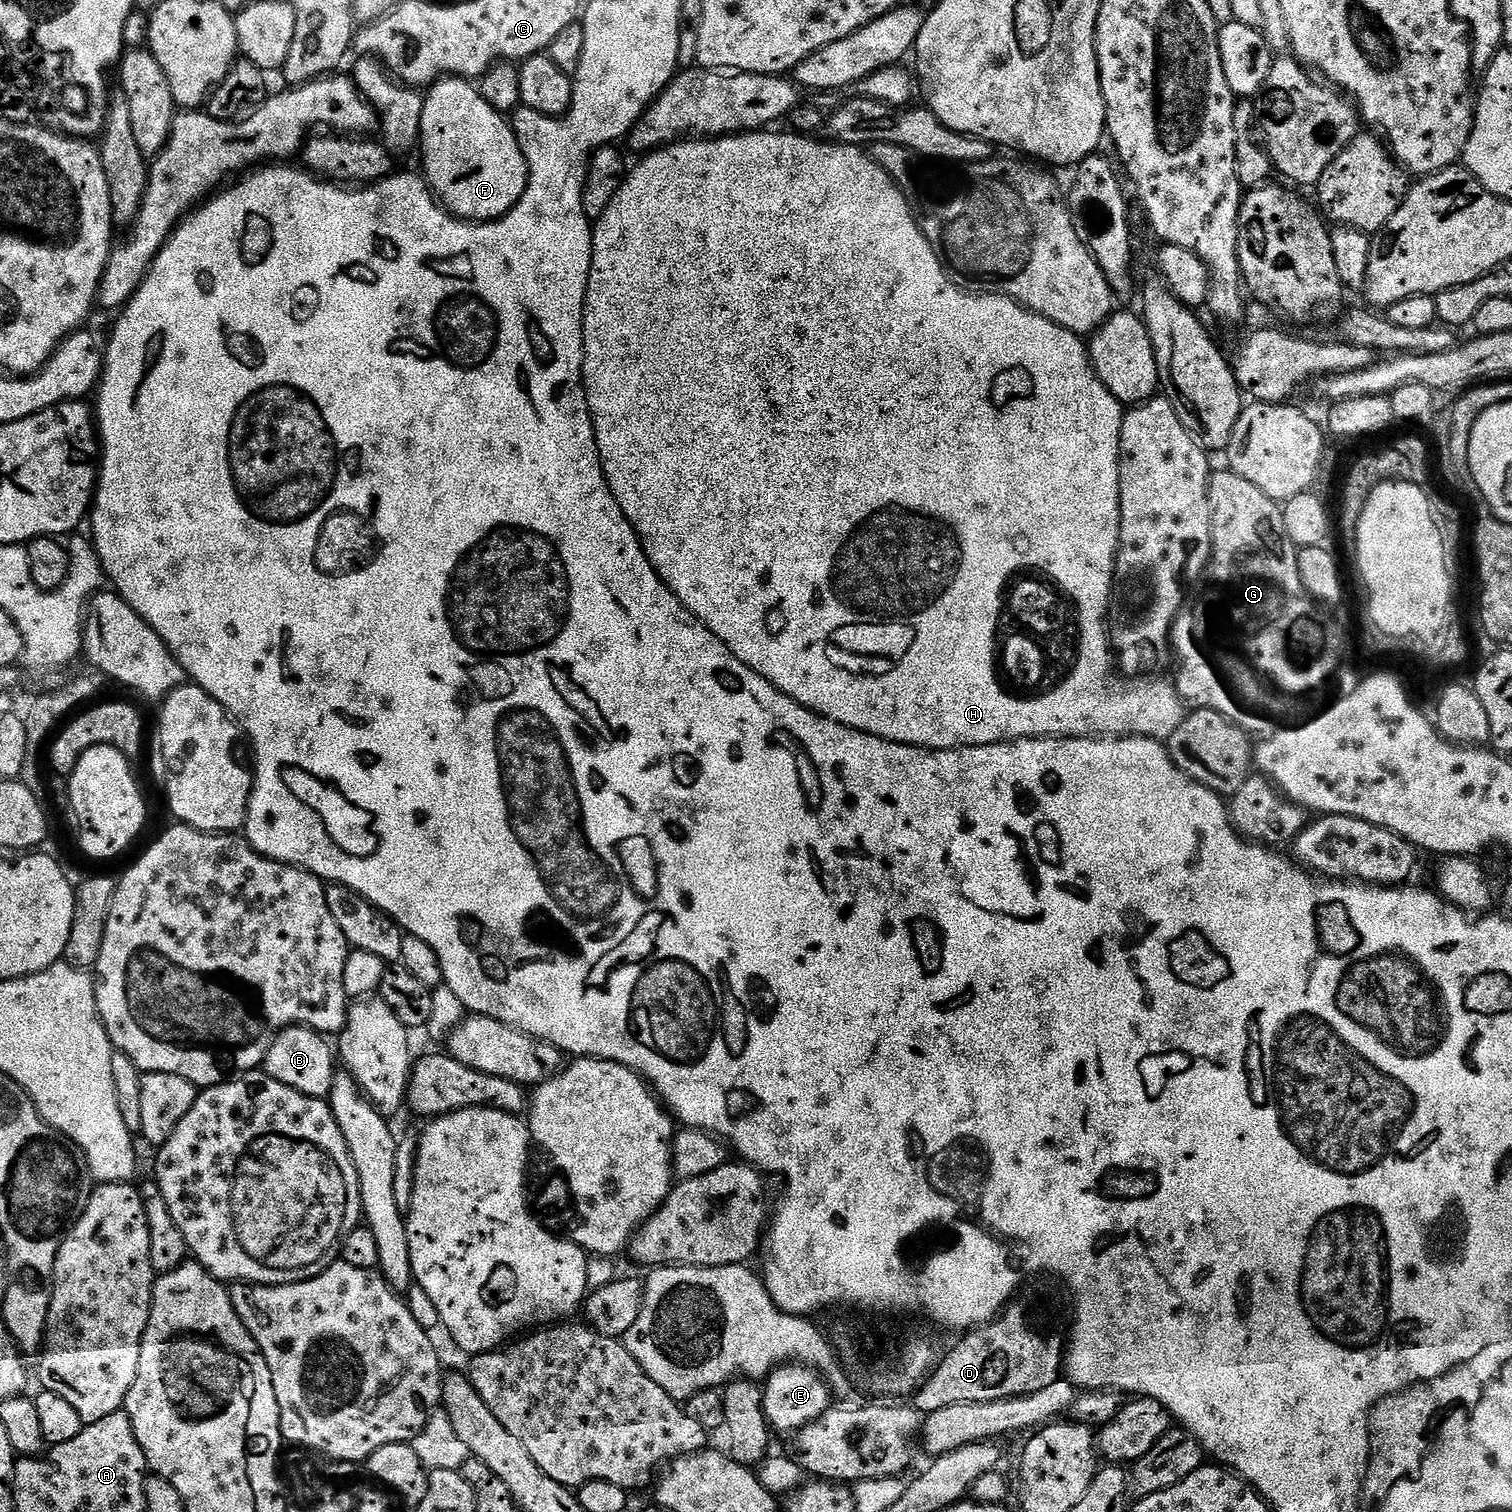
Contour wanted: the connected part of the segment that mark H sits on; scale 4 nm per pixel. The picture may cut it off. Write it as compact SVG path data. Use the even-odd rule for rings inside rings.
M761 130L761 131L759 131L759 132L741 132L741 133L739 133L739 134L733 134L733 135L731 135L731 136L721 136L721 137L719 137L719 138L684 138L684 139L681 139L681 140L680 140L680 141L679 141L679 142L673 142L673 143L671 143L671 144L666 144L666 145L663 145L663 146L661 146L661 147L659 147L659 148L657 148L657 149L655 149L655 150L653 150L653 151L651 151L651 152L649 152L649 153L647 153L647 155L645 155L645 156L644 156L644 157L643 157L643 159L641 159L641 160L644 160L644 161L642 161L642 162L641 162L641 164L640 164L640 165L638 165L638 166L637 166L637 168L636 168L636 169L634 169L634 170L633 170L633 172L632 172L632 169L631 169L631 171L629 171L629 172L628 172L628 173L627 173L627 175L625 175L625 178L624 178L624 181L623 181L623 182L622 182L622 186L621 186L621 187L620 187L620 189L619 189L619 190L618 190L618 194L617 194L617 195L616 195L616 197L615 197L615 198L614 198L614 202L610 202L610 206L606 206L606 210L605 210L605 211L604 211L604 212L603 212L603 214L601 214L601 215L600 215L600 219L599 219L599 220L597 220L597 221L595 221L595 224L594 224L594 227L593 227L593 230L592 230L592 265L591 265L591 266L590 266L590 278L589 278L589 279L588 279L588 293L587 293L587 294L586 294L586 298L585 298L585 299L584 299L584 393L585 393L585 394L586 394L586 398L587 398L587 399L588 399L588 412L589 412L589 413L590 413L590 415L591 415L591 416L592 416L592 425L593 425L593 426L594 426L594 430L595 430L595 431L596 431L596 445L597 445L597 446L598 446L598 450L599 450L599 451L600 451L600 460L601 460L601 462L603 462L603 464L604 464L604 477L605 477L605 478L607 478L607 480L608 480L608 485L609 485L609 486L610 486L610 490L611 490L611 491L612 491L612 493L613 493L613 494L614 494L614 498L615 498L615 499L616 499L616 501L617 501L617 502L618 502L618 506L622 506L622 514L626 514L626 518L627 518L627 519L628 519L628 521L629 521L629 522L630 522L630 526L631 526L631 527L632 527L632 529L634 529L634 531L635 531L635 532L636 532L636 533L637 533L637 534L638 534L638 538L639 538L639 539L640 539L640 544L641 544L641 546L643 546L643 547L644 547L644 553L646 553L646 555L647 555L647 556L648 556L648 560L649 560L649 562L650 562L650 563L651 563L651 564L652 564L652 565L653 565L653 566L654 566L654 570L655 570L655 571L656 571L656 572L657 572L657 573L658 573L658 574L659 574L659 576L660 576L660 580L661 580L661 582L663 582L663 584L665 584L665 585L666 585L666 586L667 586L667 588L669 588L669 589L670 589L670 590L671 590L671 591L672 591L672 593L673 593L673 594L674 594L674 595L676 595L676 597L677 597L677 598L678 598L678 599L679 599L679 600L680 600L680 601L681 601L681 602L682 602L682 606L686 606L686 610L687 610L687 611L688 611L688 612L689 612L689 613L690 613L690 614L691 614L691 615L692 615L692 616L694 616L694 617L696 617L696 619L698 619L698 620L701 620L701 622L702 622L702 623L704 623L704 625L706 625L706 627L707 627L707 628L709 628L709 629L710 629L710 630L711 630L711 631L712 631L712 633L713 633L713 634L715 634L715 635L716 635L716 636L717 636L717 638L719 638L719 640L721 640L721 642L723 642L723 644L725 644L725 646L726 646L726 647L727 647L727 648L729 648L729 650L730 650L730 651L731 651L731 652L732 652L732 653L734 653L734 654L735 654L735 656L736 656L736 657L738 657L738 659L739 659L739 660L740 660L740 661L742 661L742 663L744 663L744 664L745 664L745 665L746 665L746 666L750 666L750 670L754 670L754 671L755 671L755 672L756 672L756 673L758 673L758 674L759 674L759 676L761 676L761 677L762 677L762 678L766 678L766 682L770 682L770 683L771 683L771 684L772 684L772 685L774 685L774 686L775 686L775 687L776 687L776 689L777 689L777 690L779 690L779 692L781 692L781 693L782 693L782 694L786 694L786 695L787 695L787 696L788 696L788 697L789 697L789 698L791 698L791 699L792 699L792 700L793 700L793 701L794 701L794 702L798 702L798 703L799 703L799 704L800 704L800 705L801 705L801 706L803 706L803 708L808 708L808 709L810 709L810 710L811 710L811 711L812 711L812 712L817 712L817 714L818 714L818 715L820 715L820 716L824 716L824 717L825 717L825 718L827 718L827 719L828 719L828 720L833 720L833 721L834 721L834 722L838 722L838 723L839 723L839 724L841 724L841 725L842 725L842 726L850 726L850 727L851 727L851 728L853 728L853 729L854 729L854 730L858 730L858 731L859 731L859 732L865 732L865 733L866 733L866 734L874 734L874 735L875 735L875 736L877 736L877 737L878 737L878 738L882 738L882 739L883 739L883 740L889 740L889 741L890 741L890 742L894 742L894 743L895 743L895 744L909 744L909 745L910 745L910 746L914 746L914 747L915 747L915 748L931 748L931 749L933 749L933 750L935 750L935 749L937 749L937 748L977 748L977 747L978 747L978 746L986 746L986 745L987 745L987 744L1004 744L1004 743L1005 743L1005 742L1006 742L1006 741L1008 741L1008 740L1034 740L1034 739L1037 739L1037 738L1063 738L1063 737L1066 737L1066 736L1091 736L1091 737L1093 737L1093 738L1115 738L1115 737L1118 737L1118 736L1149 736L1149 737L1150 737L1150 738L1151 738L1151 739L1152 739L1152 740L1158 740L1158 741L1161 741L1161 742L1166 742L1166 741L1168 741L1168 739L1169 739L1169 738L1170 738L1170 737L1171 737L1171 736L1172 736L1172 735L1173 735L1173 734L1174 734L1174 730L1178 730L1178 726L1182 726L1182 722L1183 722L1183 721L1184 721L1184 717L1185 717L1185 715L1186 715L1186 705L1185 705L1185 703L1184 703L1184 701L1183 701L1183 700L1181 700L1181 699L1180 699L1180 695L1178 695L1178 693L1177 693L1177 692L1176 692L1176 685L1175 685L1175 683L1172 683L1172 682L1169 682L1169 681L1168 681L1168 684L1167 684L1167 682L1166 682L1166 681L1164 681L1164 680L1136 680L1136 681L1134 681L1134 682L1133 682L1133 684L1131 684L1131 682L1130 682L1130 681L1128 681L1128 680L1123 680L1123 678L1124 678L1124 679L1128 679L1128 678L1125 678L1125 677L1124 677L1124 676L1123 676L1123 675L1121 675L1121 673L1120 673L1120 672L1119 672L1119 671L1117 671L1117 669L1116 669L1116 668L1115 668L1115 667L1113 667L1113 668L1114 668L1114 669L1112 669L1112 668L1108 668L1108 669L1106 669L1106 670L1105 670L1105 672L1103 672L1103 670L1102 670L1102 669L1100 669L1100 668L1099 668L1099 664L1100 664L1100 663L1104 663L1104 664L1108 664L1108 663L1110 663L1110 662L1111 662L1111 660L1112 660L1112 663L1113 663L1113 660L1114 660L1114 656L1113 656L1113 653L1112 653L1112 652L1111 652L1111 651L1110 651L1110 641L1109 641L1109 639L1108 639L1108 618L1109 618L1109 615L1110 615L1110 605L1111 605L1111 602L1112 602L1112 576L1113 576L1113 575L1114 575L1114 574L1115 574L1115 572L1116 572L1116 555L1117 555L1117 554L1118 554L1118 546L1119 546L1119 545L1120 545L1120 435L1121 435L1121 434L1122 434L1122 422L1123 422L1123 421L1124 421L1124 414L1125 414L1125 411L1126 411L1126 408L1125 408L1125 405L1123 405L1123 404L1121 404L1121 403L1120 403L1120 400L1119 400L1119 399L1118 399L1118 398L1114 398L1114 394L1110 394L1110 390L1106 390L1106 386L1105 386L1105 385L1104 385L1104 383L1102 383L1102 382L1101 382L1101 381L1100 381L1100 379L1099 379L1099 378L1098 378L1098 374L1097 374L1097 373L1096 373L1096 371L1095 371L1095 370L1094 370L1094 366L1093 366L1093 365L1092 365L1092 360L1091 360L1091 359L1090 359L1090 357L1089 357L1089 356L1088 356L1088 345L1087 345L1087 343L1085 343L1085 341L1084 341L1084 340L1083 340L1083 339L1081 339L1081 337L1079 337L1079 336L1077 336L1077 335L1076 335L1076 333L1075 333L1075 332L1071 332L1071 331L1070 331L1070 329L1069 329L1069 328L1064 328L1064 327L1063 327L1063 326L1061 326L1061 324L1056 324L1056 323L1055 323L1055 321L1053 321L1053 320L1052 320L1052 319L1051 319L1051 318L1050 318L1050 317L1048 317L1048 316L1043 316L1043 315L1042 315L1042 314L1038 314L1038 313L1037 313L1037 312L1034 312L1034 311L1032 311L1032 309L1030 309L1030 308L1023 308L1023 306L1021 306L1021 305L1020 305L1020 304L1019 304L1019 303L1018 303L1018 301L1016 301L1016 300L1011 300L1011 298L1010 298L1010 297L1009 297L1009 296L1006 296L1006 295L1003 295L1003 294L1001 294L1001 293L998 293L998 292L985 292L985 291L983 291L983 290L980 290L980 291L976 291L976 290L969 290L969 289L968 289L968 288L967 288L967 287L964 287L964 286L961 286L961 285L960 285L960 284L959 284L959 283L957 283L957 281L956 281L956 280L955 280L955 279L953 279L953 277L952 277L952 276L951 276L951 275L950 275L950 273L949 273L949 271L948 271L948 269L947 269L947 268L945 268L945 266L944 266L944 262L943 262L943 260L941 260L941 259L940 259L940 256L939 256L939 255L938 255L938 253L937 253L937 252L936 252L936 251L934 251L934 249L932 249L932 244L931 244L931 242L930 242L930 241L929 241L929 240L928 240L928 239L927 239L927 238L926 238L926 234L922 234L922 230L921 230L921 229L920 229L920 227L919 227L919 226L917 226L917 224L916 224L916 216L915 216L915 214L914 214L914 213L912 213L912 207L911 207L911 206L910 206L910 205L908 205L908 200L907 200L907 199L906 199L906 197L905 197L905 196L904 196L904 192L903 192L903 191L902 191L902 189L900 189L900 188L899 188L899 187L898 187L898 186L897 186L897 185L896 185L896 181L895 181L895 180L893 180L893 179L892 179L892 175L891 175L891 174L889 174L889 173L888 173L888 171L887 171L887 170L885 170L885 168L883 168L883 167L882 167L882 166L881 166L881 164L879 164L879 162L878 162L878 161L877 161L877 160L874 160L874 159L872 159L872 157L871 157L871 155L869 155L869 153L868 153L868 152L867 152L867 151L865 151L865 149L864 149L864 148L863 148L863 147L860 147L860 146L857 146L857 145L854 145L854 144L841 144L841 143L839 143L839 142L828 142L828 143L832 143L832 144L823 144L823 142L822 142L822 141L820 141L820 140L816 140L816 139L818 139L818 138L813 138L813 137L812 137L812 136L811 136L811 135L799 135L799 134L797 134L797 133L796 133L796 132L794 132L794 131L792 131L792 130L785 130L785 131L786 131L786 132L772 132L772 131L776 131L776 130ZM1019 564L1041 564L1041 565L1042 565L1042 566L1050 566L1050 571L1051 571L1051 572L1052 572L1052 576L1056 576L1056 580L1061 580L1061 581L1062 581L1062 583L1063 583L1063 584L1064 584L1064 588L1068 588L1068 589L1070 589L1070 590L1074 590L1074 594L1075 594L1075 596L1076 596L1076 600L1080 600L1080 612L1081 612L1081 614L1082 614L1082 615L1083 615L1083 616L1084 616L1084 641L1082 641L1082 642L1081 642L1081 643L1080 643L1080 644L1079 644L1079 645L1078 645L1078 646L1079 646L1079 648L1080 648L1080 649L1081 649L1081 650L1082 650L1082 658L1083 658L1083 666L1082 666L1082 667L1081 667L1081 669L1079 669L1079 670L1078 670L1078 676L1077 676L1077 677L1075 677L1075 678L1074 678L1074 682L1073 682L1073 683L1072 683L1072 687L1071 687L1071 688L1070 688L1070 689L1069 689L1069 690L1068 690L1068 691L1067 691L1067 692L1065 692L1065 693L1064 693L1064 694L1062 694L1062 695L1056 695L1056 696L1055 696L1055 697L1054 697L1054 698L1049 698L1049 699L1043 699L1043 698L1042 698L1042 699L1041 699L1041 700L1035 700L1035 701L1034 701L1034 702L1033 702L1033 704L1020 704L1020 703L1018 703L1018 702L1017 702L1017 701L1016 701L1016 700L1008 700L1008 696L1004 696L1004 692L1000 692L1000 688L996 688L996 680L992 680L992 672L993 672L993 671L994 671L994 669L996 669L996 667L995 667L995 666L994 666L994 661L993 661L993 660L992 660L992 624L996 624L996 596L1000 596L1000 584L1004 584L1004 576L1008 576L1008 572L1012 572L1012 568L1016 568L1016 567L1017 567L1017 566L1018 566L1018 565L1019 565Z

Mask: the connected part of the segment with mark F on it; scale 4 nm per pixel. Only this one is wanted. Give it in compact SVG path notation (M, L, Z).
M444 78L427 89L424 97L424 109L422 110L419 152L421 158L424 159L422 172L432 191L436 193L441 205L447 208L453 216L461 220L471 220L473 222L498 220L520 201L522 194L528 188L528 159L522 154L522 146L518 146L518 138L514 134L511 123L506 119L505 113L494 110L494 106L490 106L490 102L486 102L486 98L482 98L480 89L475 83L469 82L464 78Z

